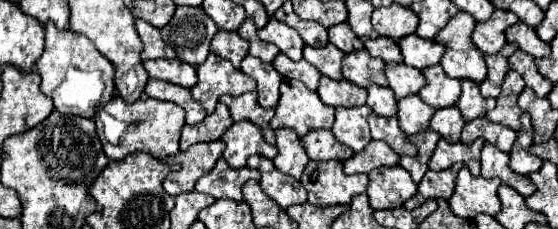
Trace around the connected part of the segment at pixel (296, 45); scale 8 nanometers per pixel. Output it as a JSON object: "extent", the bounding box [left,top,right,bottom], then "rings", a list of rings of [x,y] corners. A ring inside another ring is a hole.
{"extent":[258,16,304,60],"rings":[[[274,16],[268,20],[268,24],[264,28],[258,30],[260,40],[276,44],[280,48],[282,54],[286,54],[292,60],[300,60],[302,58],[302,48],[304,48],[304,40],[300,38],[300,34],[296,34],[294,28],[278,22]]]}

